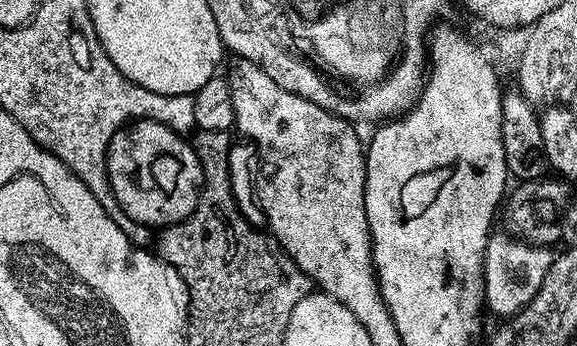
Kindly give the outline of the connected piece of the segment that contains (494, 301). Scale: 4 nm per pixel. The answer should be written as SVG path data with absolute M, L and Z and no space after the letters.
M504 231L492 234L485 248L485 304L500 319L514 317L539 291L554 254L543 245L529 245Z

